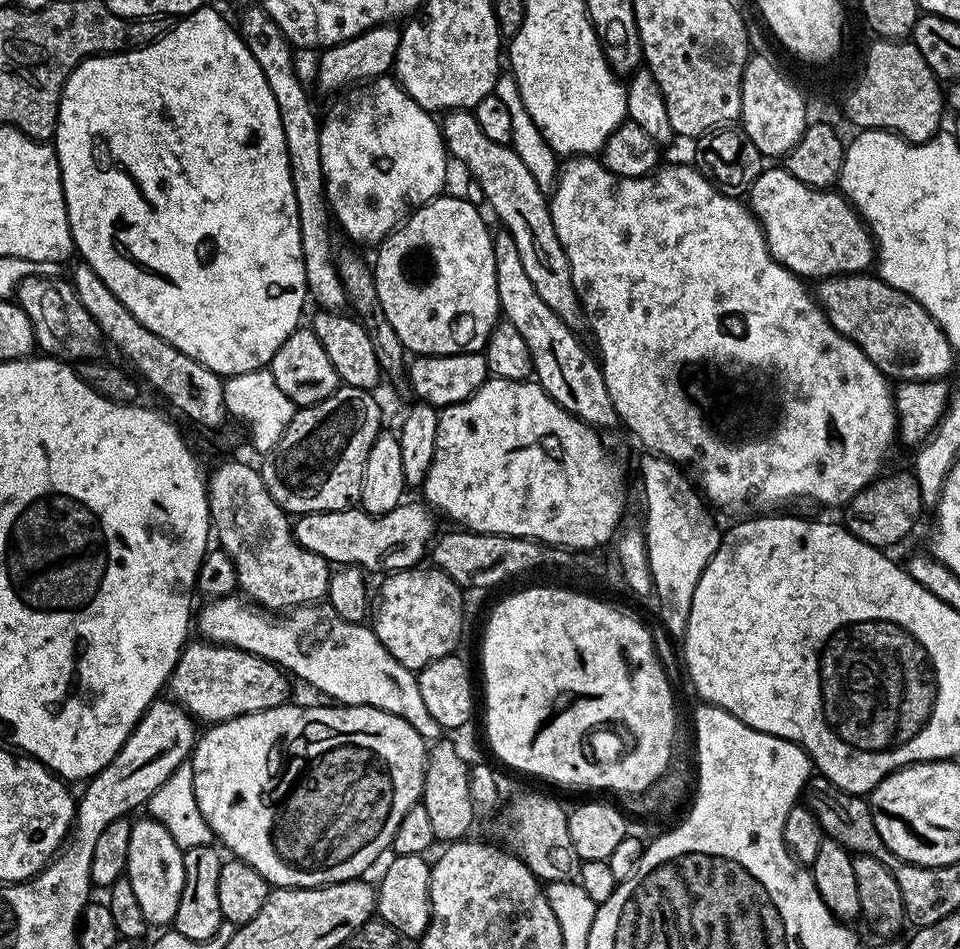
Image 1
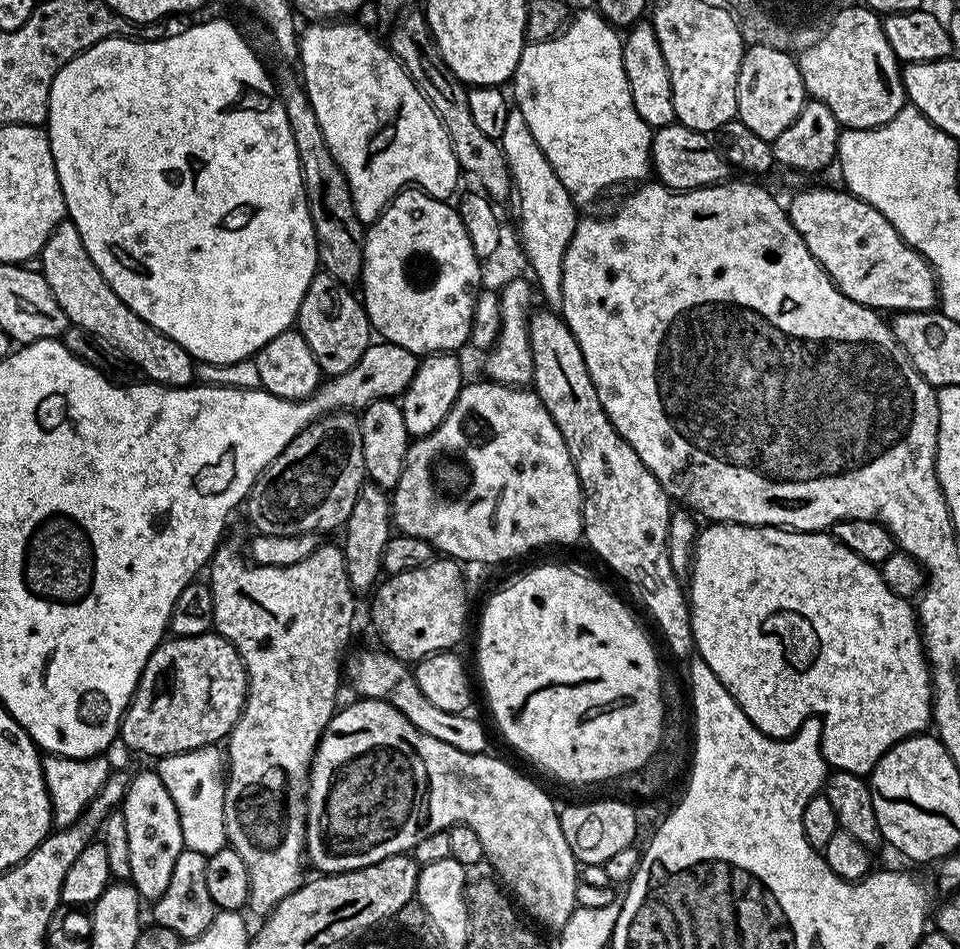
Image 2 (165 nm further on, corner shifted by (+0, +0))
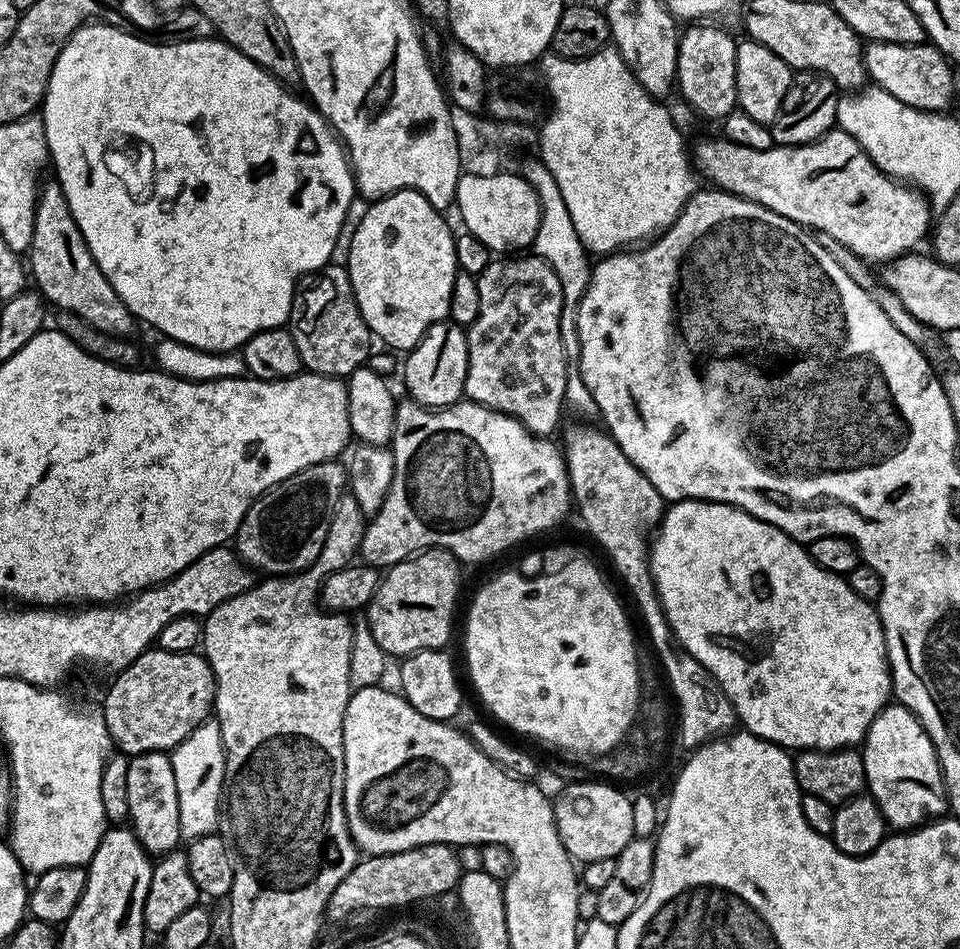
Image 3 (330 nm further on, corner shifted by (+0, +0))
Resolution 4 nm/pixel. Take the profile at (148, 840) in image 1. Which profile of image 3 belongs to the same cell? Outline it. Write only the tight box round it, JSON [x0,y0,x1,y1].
[126,752,181,858]

